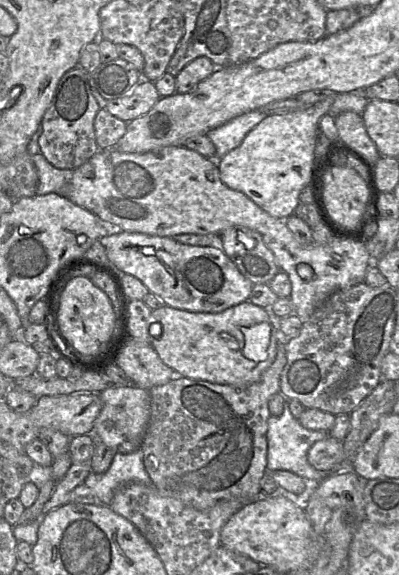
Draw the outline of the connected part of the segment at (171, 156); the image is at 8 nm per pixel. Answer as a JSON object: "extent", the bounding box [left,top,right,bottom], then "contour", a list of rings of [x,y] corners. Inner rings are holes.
{"extent":[66,146,373,320],"contour":[[[165,146],[144,153],[124,153],[117,148],[99,150],[74,170],[66,195],[76,205],[127,232],[161,237],[189,233],[220,235],[224,230],[236,225],[257,231],[265,245],[273,252],[280,270],[289,276],[291,282],[289,298],[293,305],[293,313],[301,320],[308,319],[335,291],[365,282],[367,270],[373,263],[365,241],[333,237],[326,244],[313,242],[311,245],[302,245],[288,228],[285,219],[269,215],[244,193],[226,186],[220,178],[217,161],[184,146]]]}

